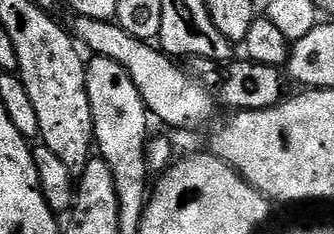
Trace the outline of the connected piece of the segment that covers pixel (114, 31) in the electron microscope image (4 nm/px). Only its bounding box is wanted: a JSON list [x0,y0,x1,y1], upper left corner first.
[73,17,215,130]

